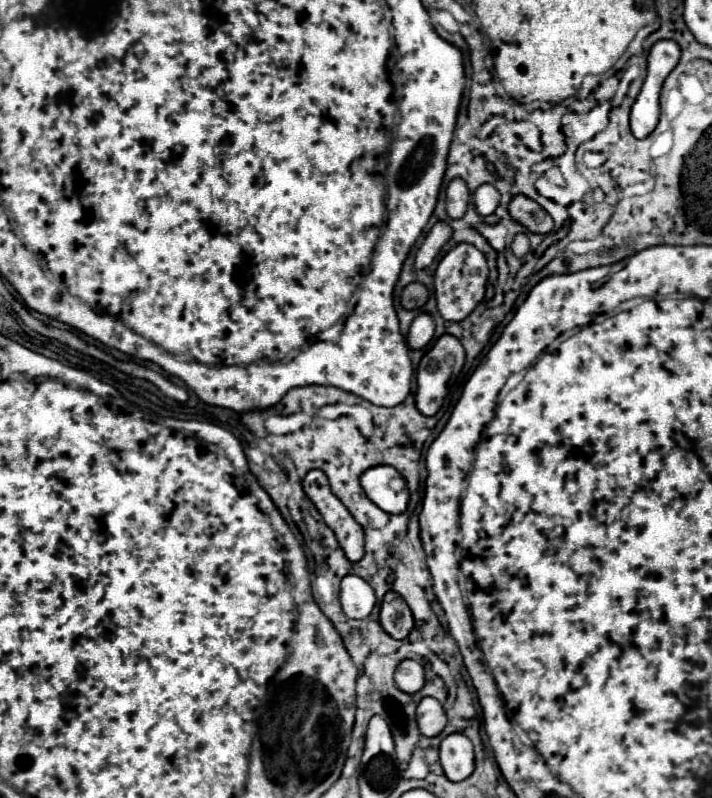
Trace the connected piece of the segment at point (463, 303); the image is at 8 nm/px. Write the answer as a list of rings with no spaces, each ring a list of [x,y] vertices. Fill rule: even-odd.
[[[461,243],[451,249],[437,265],[435,271],[435,299],[437,309],[445,321],[463,321],[485,297],[489,267],[485,255],[469,243]]]

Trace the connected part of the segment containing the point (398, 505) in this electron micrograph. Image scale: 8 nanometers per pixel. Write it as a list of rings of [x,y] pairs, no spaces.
[[[389,465],[371,467],[361,475],[365,495],[385,513],[401,515],[409,503],[409,489],[401,473]]]

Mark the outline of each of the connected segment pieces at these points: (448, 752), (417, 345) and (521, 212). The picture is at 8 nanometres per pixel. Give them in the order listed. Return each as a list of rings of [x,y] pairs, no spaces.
[[[461,733],[447,735],[441,741],[439,751],[441,751],[441,767],[449,781],[463,781],[473,773],[475,769],[473,743],[465,735]]]
[[[421,313],[413,319],[409,335],[407,335],[407,343],[411,349],[423,349],[435,335],[435,321],[431,319],[429,313]]]
[[[515,195],[509,203],[509,215],[513,221],[521,223],[523,227],[527,227],[527,231],[531,233],[549,233],[553,229],[553,219],[549,217],[549,213],[537,205],[533,199],[525,197],[525,195]]]

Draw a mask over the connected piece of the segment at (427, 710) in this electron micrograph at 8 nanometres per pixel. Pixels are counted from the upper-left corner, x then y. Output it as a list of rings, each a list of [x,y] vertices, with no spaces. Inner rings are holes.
[[[425,697],[416,709],[416,721],[419,725],[419,731],[427,737],[435,737],[443,731],[443,727],[447,725],[447,715],[445,709],[439,701],[435,701],[433,697]]]

